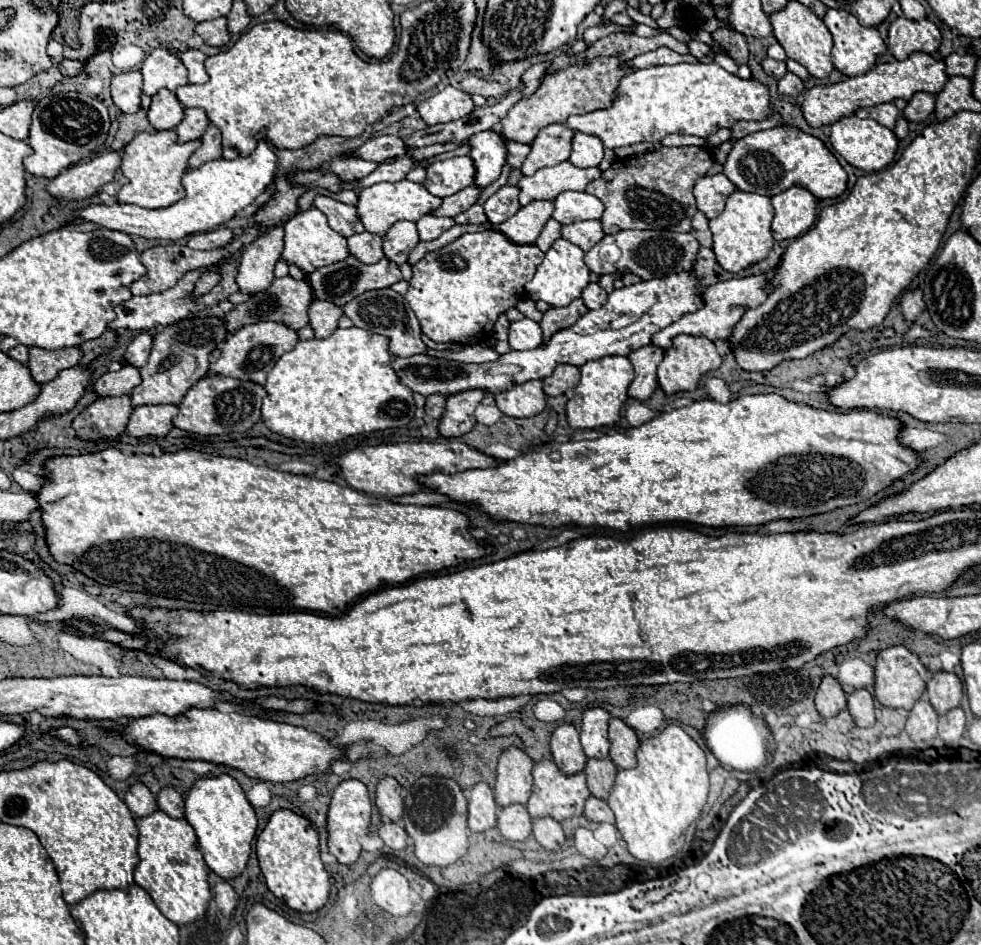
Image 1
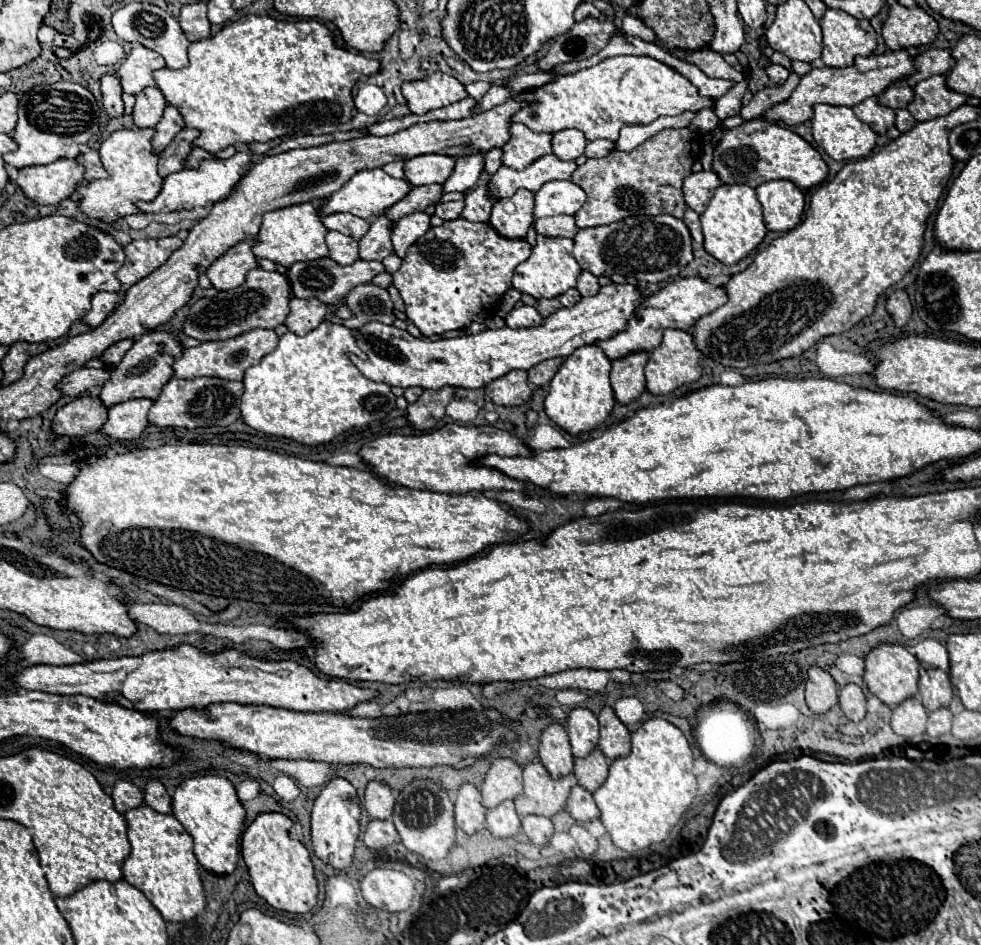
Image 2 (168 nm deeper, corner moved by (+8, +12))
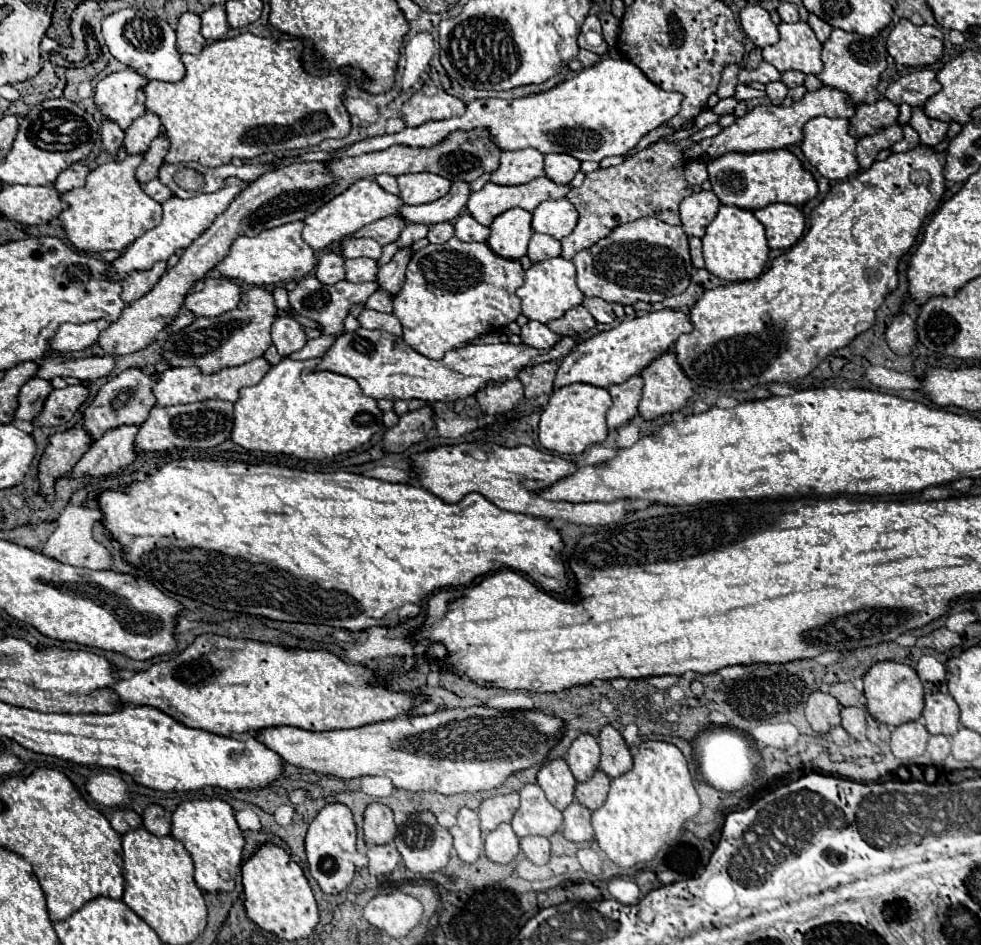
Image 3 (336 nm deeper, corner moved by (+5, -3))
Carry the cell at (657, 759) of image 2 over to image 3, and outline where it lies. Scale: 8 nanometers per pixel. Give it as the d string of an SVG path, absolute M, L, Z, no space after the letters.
M645 741L637 747L637 753L633 755L633 759L635 759L635 765L629 773L611 779L609 797L605 805L593 813L593 819L591 819L593 829L595 829L595 841L599 849L607 855L609 861L625 869L637 863L651 861L665 843L675 841L683 823L699 813L699 797L693 787L693 779L691 779L687 761L675 745L665 743L665 741Z

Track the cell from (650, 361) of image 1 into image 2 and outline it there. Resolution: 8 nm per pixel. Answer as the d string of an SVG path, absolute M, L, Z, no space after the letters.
M644 350L630 352L626 356L620 356L612 362L612 390L620 404L628 404L636 400L646 390L646 376L644 366L648 362L650 354Z

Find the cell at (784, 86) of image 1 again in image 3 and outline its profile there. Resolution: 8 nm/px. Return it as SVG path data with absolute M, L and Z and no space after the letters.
M781 81L767 83L765 93L767 93L767 97L771 99L771 103L773 103L773 105L781 105L781 103L783 103L783 99L787 97L787 87L785 87Z

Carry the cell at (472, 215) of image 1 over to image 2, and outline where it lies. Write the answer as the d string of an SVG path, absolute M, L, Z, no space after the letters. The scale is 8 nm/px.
M458 200L458 202L444 202L444 204L436 204L436 216L444 218L444 220L454 220L454 218L460 218L464 210L464 200Z

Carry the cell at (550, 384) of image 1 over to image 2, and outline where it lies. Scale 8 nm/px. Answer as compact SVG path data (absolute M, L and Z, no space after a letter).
M552 358L552 360L544 360L540 364L536 364L534 368L528 370L528 380L534 386L548 386L554 378L554 374L558 372L558 368L562 366L562 358Z

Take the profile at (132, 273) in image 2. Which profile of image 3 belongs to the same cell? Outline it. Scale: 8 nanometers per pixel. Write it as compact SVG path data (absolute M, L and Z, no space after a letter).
M159 261L159 263L155 263L153 269L141 271L141 273L133 273L127 279L123 279L123 283L121 283L121 287L123 287L121 299L129 305L129 303L141 299L143 295L147 295L153 289L153 285L161 279L165 269L167 269L167 263Z

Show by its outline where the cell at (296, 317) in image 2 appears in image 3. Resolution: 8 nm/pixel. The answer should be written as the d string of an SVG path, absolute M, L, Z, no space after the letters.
M277 317L271 325L271 343L277 347L279 355L289 355L305 347L307 337L301 325L291 317Z

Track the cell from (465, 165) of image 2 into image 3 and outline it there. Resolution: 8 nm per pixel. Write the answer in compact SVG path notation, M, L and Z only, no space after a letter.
M453 183L449 193L433 203L425 205L401 205L397 213L407 221L407 223L425 223L425 225L435 225L443 221L453 221L461 215L471 191L467 183Z

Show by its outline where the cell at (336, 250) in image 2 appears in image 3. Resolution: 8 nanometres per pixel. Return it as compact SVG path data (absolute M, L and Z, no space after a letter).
M327 251L319 257L315 277L323 285L335 285L343 279L343 257L339 255L327 255Z

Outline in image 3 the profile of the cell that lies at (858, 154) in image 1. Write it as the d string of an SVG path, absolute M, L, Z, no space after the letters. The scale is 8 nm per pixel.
M813 117L803 125L803 141L801 151L809 159L817 171L833 181L847 179L849 175L855 175L859 171L859 163L855 159L855 145L857 139L849 135L847 131L847 119L829 119L829 117Z

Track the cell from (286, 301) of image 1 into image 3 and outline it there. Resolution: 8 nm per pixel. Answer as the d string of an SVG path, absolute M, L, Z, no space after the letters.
M251 287L241 295L233 311L223 313L219 319L195 319L189 327L169 335L161 355L169 367L197 367L201 373L211 375L227 367L243 365L257 359L271 345L271 323L277 317L273 295L263 287Z

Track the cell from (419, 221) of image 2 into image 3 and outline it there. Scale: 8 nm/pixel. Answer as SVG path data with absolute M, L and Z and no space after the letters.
M401 249L387 265L383 265L377 271L379 291L385 291L391 297L395 297L401 291L401 287L405 283L405 269L407 269L409 259L411 259L411 251L409 249Z

